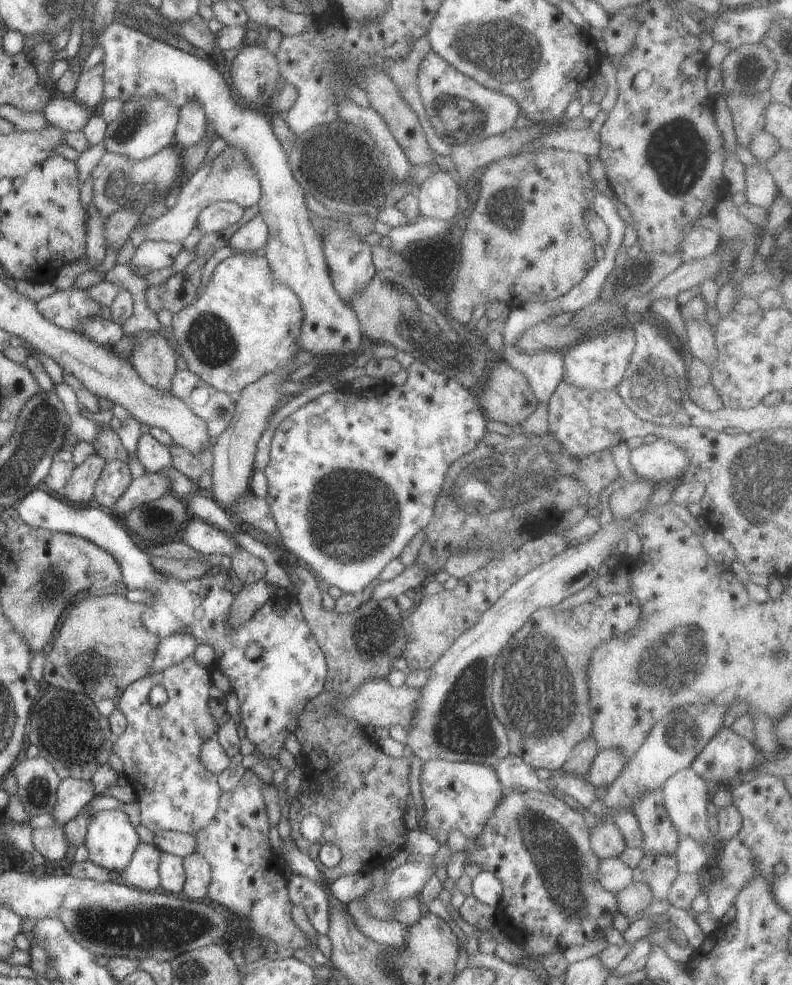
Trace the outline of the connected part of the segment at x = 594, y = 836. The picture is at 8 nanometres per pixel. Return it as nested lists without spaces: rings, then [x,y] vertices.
[[[599,819],[588,835],[591,850],[599,860],[617,858],[626,847],[616,824],[609,819]]]

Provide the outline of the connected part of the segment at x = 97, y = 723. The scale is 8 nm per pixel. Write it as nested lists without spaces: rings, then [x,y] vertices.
[[[43,678],[38,680],[38,686],[41,692],[30,710],[30,723],[27,724],[28,744],[35,744],[39,748],[43,754],[40,757],[51,764],[60,779],[90,780],[99,766],[108,764],[108,757],[112,753],[114,737],[108,720],[99,714],[89,696],[63,692],[63,689],[51,686]]]

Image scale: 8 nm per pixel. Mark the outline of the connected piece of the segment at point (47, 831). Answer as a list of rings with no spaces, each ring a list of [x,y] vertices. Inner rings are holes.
[[[62,827],[31,829],[31,844],[45,860],[63,863],[68,845],[63,838]]]

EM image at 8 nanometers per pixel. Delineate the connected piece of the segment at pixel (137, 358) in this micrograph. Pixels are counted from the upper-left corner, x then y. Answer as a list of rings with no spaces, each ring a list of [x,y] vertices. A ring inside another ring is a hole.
[[[157,331],[131,334],[133,352],[128,361],[137,376],[159,392],[171,392],[171,378],[176,372],[174,350]]]

